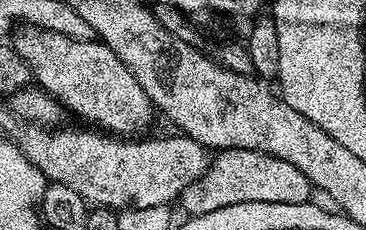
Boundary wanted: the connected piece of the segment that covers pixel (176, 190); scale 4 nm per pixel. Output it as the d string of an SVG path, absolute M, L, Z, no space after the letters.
M120 139L116 146L21 146L19 150L27 156L27 159L30 160L36 170L40 170L44 174L45 179L66 185L66 187L73 189L74 192L82 196L84 200L91 205L105 206L108 209L114 209L118 212L122 210L137 210L138 208L154 208L171 205L172 201L175 199L177 201L183 195L186 187L205 172L210 161L210 152L207 147L198 144L197 141L192 139L179 140L180 142L146 142L144 140L146 139Z

